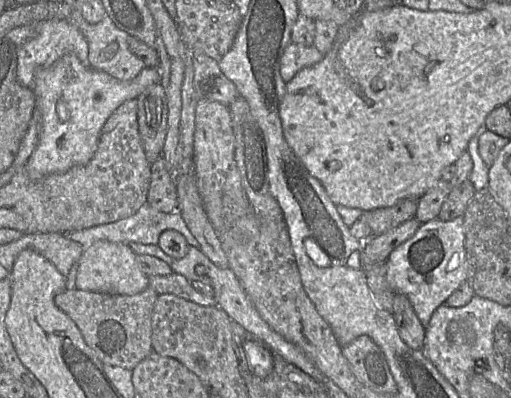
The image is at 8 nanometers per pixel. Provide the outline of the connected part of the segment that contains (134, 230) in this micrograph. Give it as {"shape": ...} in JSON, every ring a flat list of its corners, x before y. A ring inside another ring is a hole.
{"shape":[[145,203,139,210,130,217,116,222,84,228,68,233,68,238,77,242,84,249,98,241,108,241,112,243,139,243,144,245,158,245,161,234,166,230,177,231,184,236,190,246,200,249,199,243,187,227,184,219,178,211,173,213,162,213,153,209,149,203]]}

